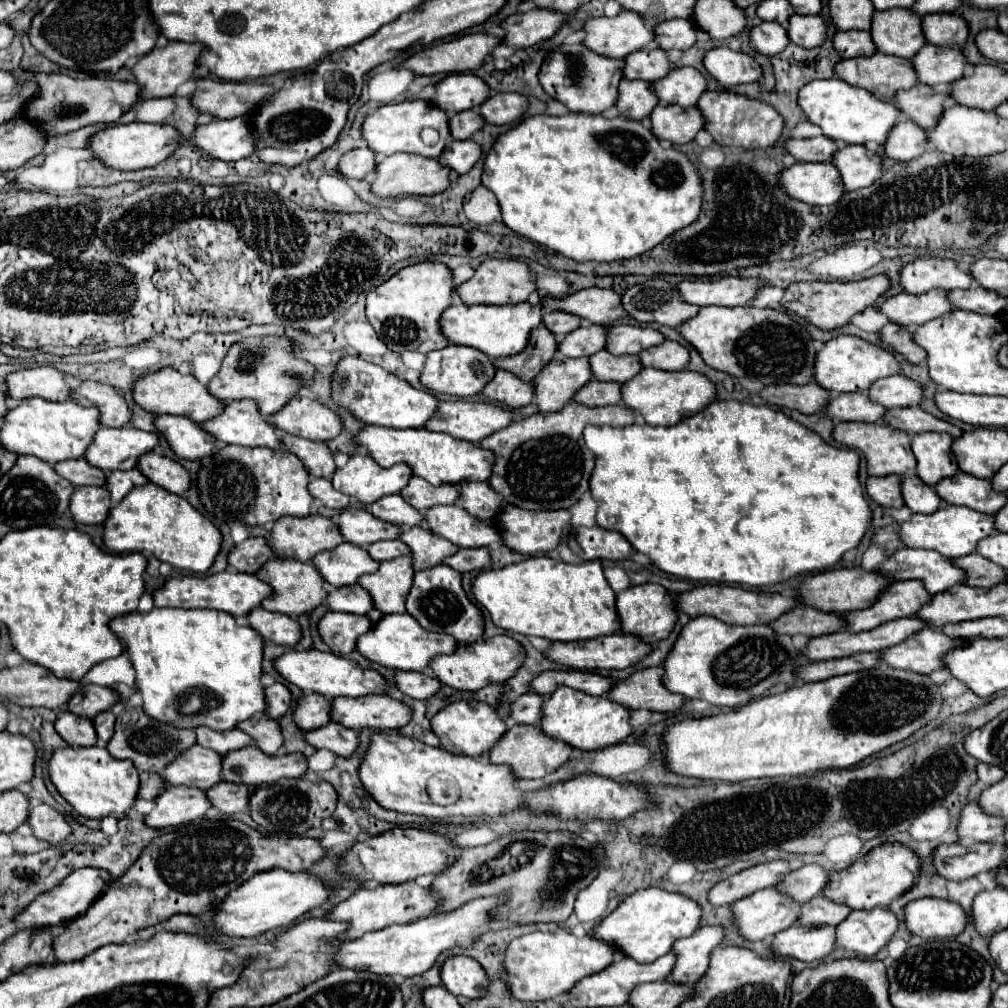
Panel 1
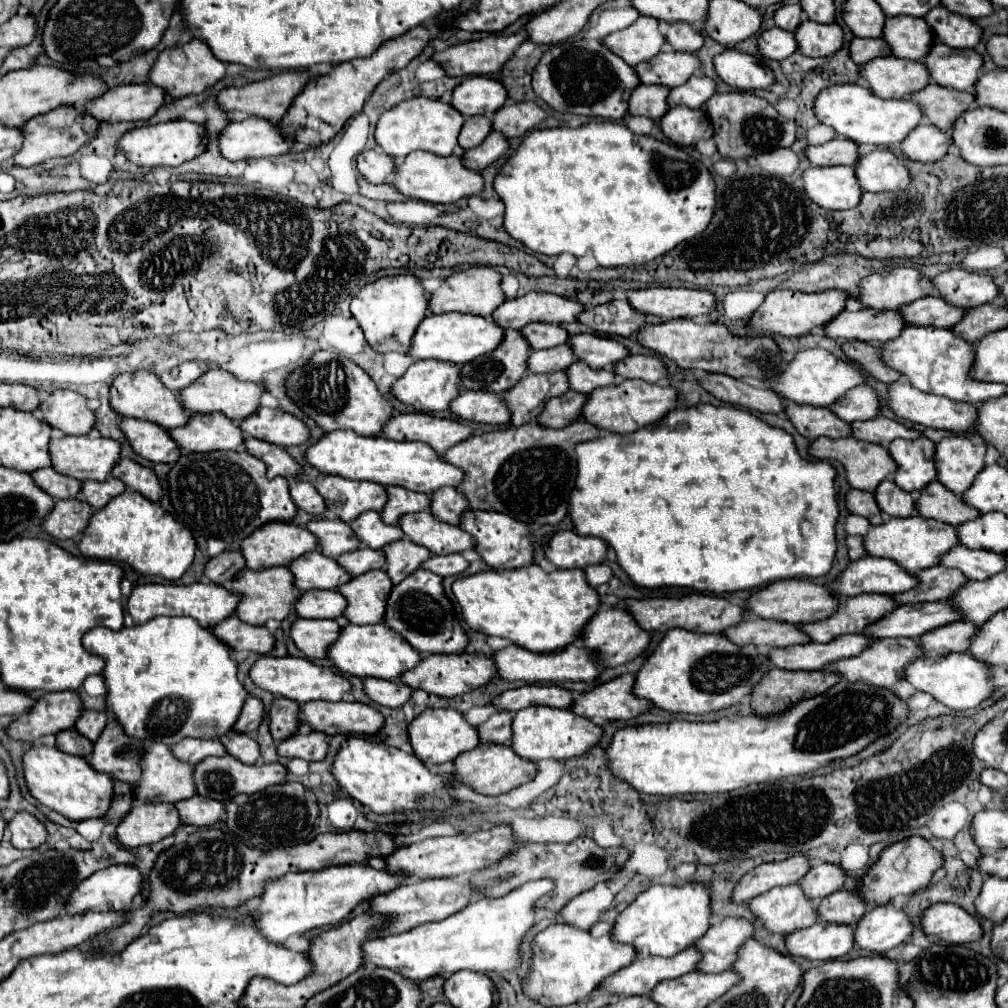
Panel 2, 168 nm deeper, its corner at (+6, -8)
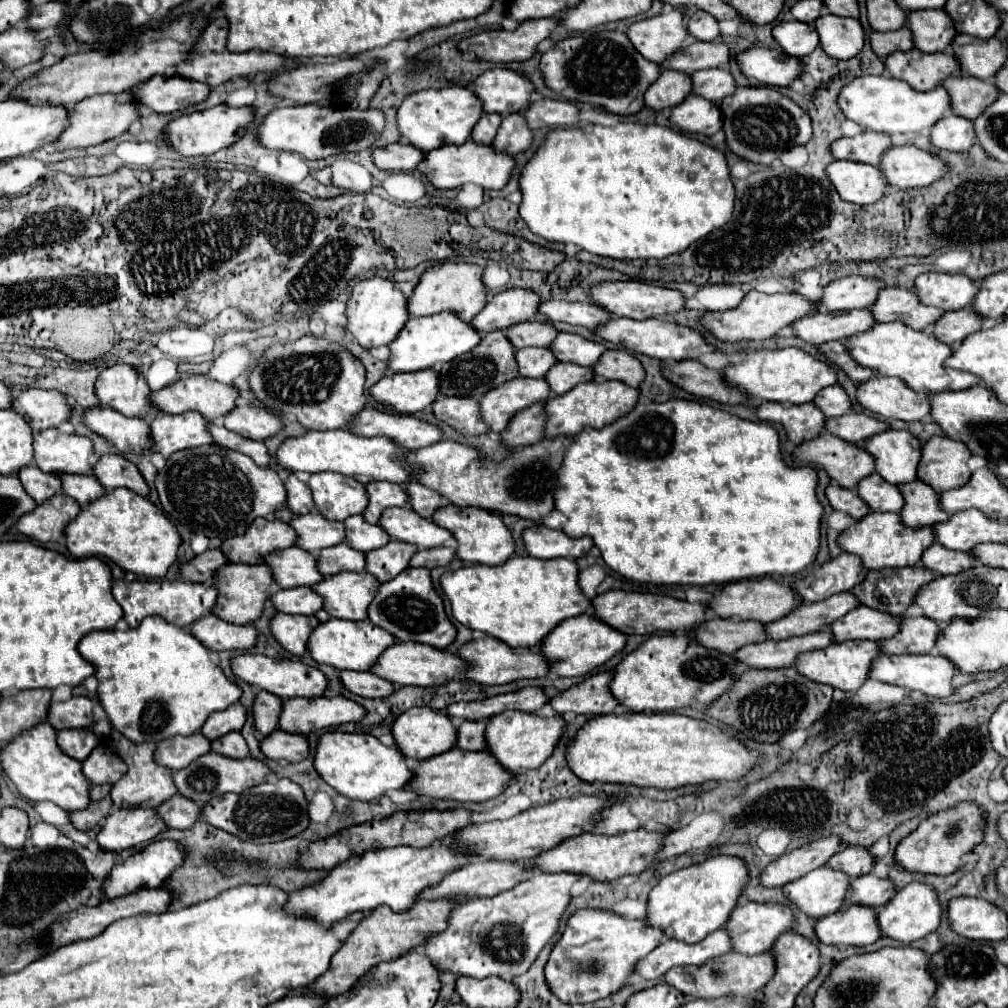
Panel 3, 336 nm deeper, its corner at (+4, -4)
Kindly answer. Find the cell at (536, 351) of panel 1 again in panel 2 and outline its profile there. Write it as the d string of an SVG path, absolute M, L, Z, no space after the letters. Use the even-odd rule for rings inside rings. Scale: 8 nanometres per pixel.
M504 330L504 340L496 350L484 354L472 362L460 366L460 390L488 390L488 392L506 392L528 372L526 362L530 356L530 344L524 340L518 330Z

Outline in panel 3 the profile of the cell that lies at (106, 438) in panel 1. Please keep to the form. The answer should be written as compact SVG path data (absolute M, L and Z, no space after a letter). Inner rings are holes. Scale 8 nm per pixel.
M42 430L34 438L34 462L50 474L88 474L92 470L94 444L88 436Z

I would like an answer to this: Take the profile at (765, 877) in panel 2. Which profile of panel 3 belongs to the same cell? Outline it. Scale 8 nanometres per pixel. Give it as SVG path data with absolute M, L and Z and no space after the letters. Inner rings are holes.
M826 836L820 840L814 840L806 846L800 846L778 860L770 862L762 874L760 874L760 884L766 888L780 888L820 866L826 864L826 860L840 848L840 838L838 836Z

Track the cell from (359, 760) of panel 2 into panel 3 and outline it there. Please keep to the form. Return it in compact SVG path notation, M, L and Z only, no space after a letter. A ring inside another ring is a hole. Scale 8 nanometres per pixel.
M326 732L318 740L314 766L324 782L328 782L336 792L352 800L372 802L384 796L388 790L404 788L414 772L406 764L406 756L398 748L384 746L378 738L370 734L346 734L346 732Z

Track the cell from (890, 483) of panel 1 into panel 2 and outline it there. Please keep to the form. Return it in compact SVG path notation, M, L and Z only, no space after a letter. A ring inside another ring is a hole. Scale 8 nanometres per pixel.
M848 490L846 492L846 508L848 508L850 514L864 516L870 524L880 524L882 522L882 512L880 512L872 492Z

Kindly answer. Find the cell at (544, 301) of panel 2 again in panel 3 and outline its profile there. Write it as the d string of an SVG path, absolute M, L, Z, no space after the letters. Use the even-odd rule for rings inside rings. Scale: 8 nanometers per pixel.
M512 288L498 292L488 300L486 308L476 316L472 322L478 332L486 334L492 330L506 330L512 324L532 320L534 314L538 312L542 298L534 290L522 290L522 288Z

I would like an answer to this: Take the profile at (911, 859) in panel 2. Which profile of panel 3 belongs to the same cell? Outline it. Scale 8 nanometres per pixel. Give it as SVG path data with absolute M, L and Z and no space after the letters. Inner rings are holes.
M962 802L952 810L944 810L922 820L922 824L896 846L894 860L900 868L908 872L948 876L962 866L962 856L968 854L974 848L974 844L982 842L982 832L984 832L982 810L974 804Z

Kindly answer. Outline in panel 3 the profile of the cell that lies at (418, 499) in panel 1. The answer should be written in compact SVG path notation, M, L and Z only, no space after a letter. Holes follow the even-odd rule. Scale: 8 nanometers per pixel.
M370 482L366 484L368 490L368 508L364 512L364 518L370 524L378 524L382 512L390 506L408 506L410 496L400 484L392 482Z

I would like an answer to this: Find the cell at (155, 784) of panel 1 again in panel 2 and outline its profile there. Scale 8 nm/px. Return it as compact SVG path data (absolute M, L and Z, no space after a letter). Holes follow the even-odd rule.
M114 782L114 792L116 792L116 796L112 798L112 808L108 810L108 816L104 816L106 820L124 818L124 816L128 814L128 810L132 808L132 802L134 802L132 786L130 786L130 784Z

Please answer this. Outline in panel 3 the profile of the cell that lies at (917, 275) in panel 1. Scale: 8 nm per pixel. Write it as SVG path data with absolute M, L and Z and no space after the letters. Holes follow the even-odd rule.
M874 276L840 278L824 288L824 296L820 298L820 308L830 312L870 308L882 288L886 288L886 284Z

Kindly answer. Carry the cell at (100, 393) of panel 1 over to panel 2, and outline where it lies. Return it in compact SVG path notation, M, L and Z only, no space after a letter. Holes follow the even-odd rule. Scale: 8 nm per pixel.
M54 390L38 410L48 426L64 434L84 436L92 432L96 420L94 412L86 406L86 398L72 390Z

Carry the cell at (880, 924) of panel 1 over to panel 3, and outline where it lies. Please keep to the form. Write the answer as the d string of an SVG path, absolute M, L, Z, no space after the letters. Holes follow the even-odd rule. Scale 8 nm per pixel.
M912 882L906 888L898 890L888 904L884 904L878 912L878 926L882 930L882 936L898 940L902 944L910 944L914 940L924 938L926 934L934 932L940 924L940 904L936 898L936 892L932 890L932 886L928 884L920 884L920 882Z

